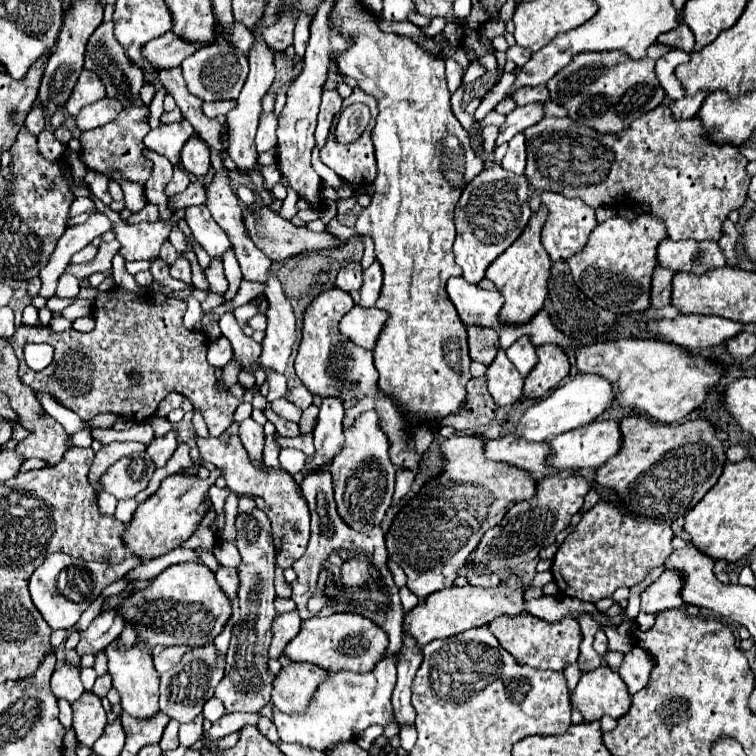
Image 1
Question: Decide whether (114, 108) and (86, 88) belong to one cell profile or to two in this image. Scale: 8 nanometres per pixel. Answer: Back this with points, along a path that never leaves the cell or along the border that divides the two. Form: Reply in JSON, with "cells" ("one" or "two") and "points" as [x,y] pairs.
{"cells":"two","points":[[76,118],[76,116],[87,105],[92,105],[93,103],[96,103],[97,101],[104,99],[106,96]]}

